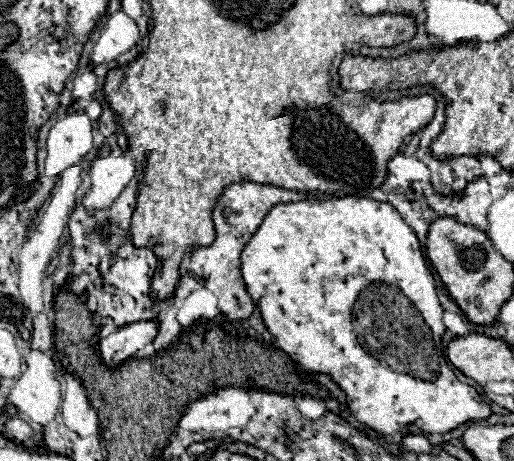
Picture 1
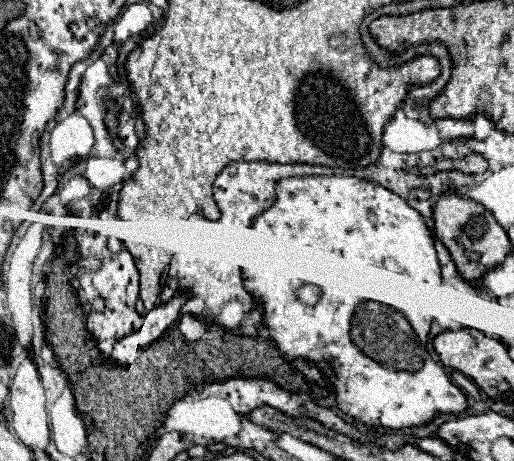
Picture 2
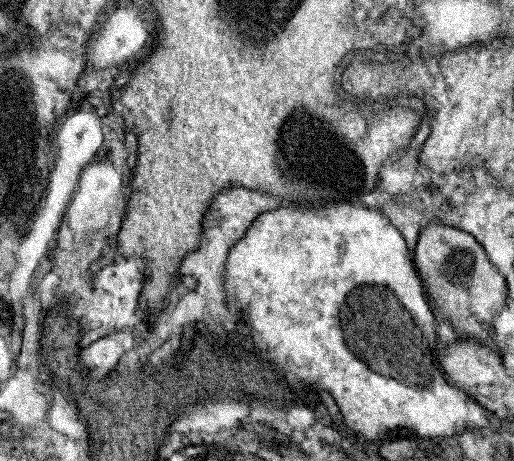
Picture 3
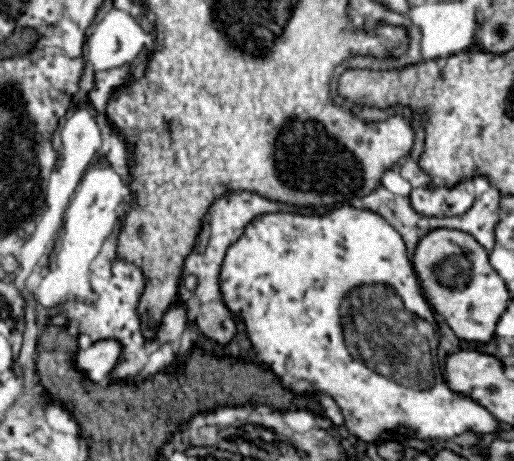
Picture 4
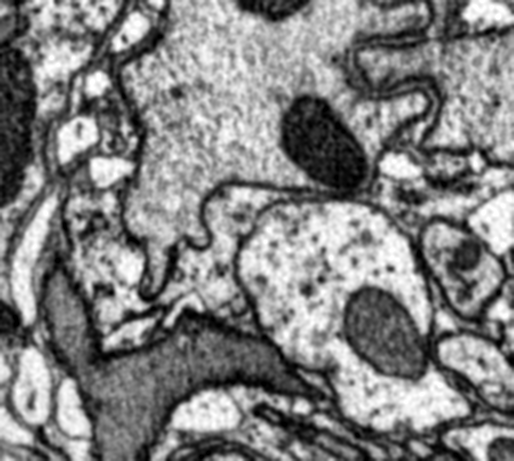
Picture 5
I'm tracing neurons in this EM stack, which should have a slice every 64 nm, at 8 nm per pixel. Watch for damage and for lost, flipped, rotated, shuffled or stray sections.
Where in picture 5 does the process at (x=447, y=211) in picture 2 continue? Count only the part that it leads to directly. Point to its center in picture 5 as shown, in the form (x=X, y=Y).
(x=470, y=275)

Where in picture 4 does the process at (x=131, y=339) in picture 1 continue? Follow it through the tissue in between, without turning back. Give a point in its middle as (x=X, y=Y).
(x=98, y=361)

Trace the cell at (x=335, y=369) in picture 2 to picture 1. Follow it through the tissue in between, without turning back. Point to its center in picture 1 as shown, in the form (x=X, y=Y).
(x=305, y=267)

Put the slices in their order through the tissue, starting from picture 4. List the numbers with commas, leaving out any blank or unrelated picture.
4, 3, 1, 5, 2

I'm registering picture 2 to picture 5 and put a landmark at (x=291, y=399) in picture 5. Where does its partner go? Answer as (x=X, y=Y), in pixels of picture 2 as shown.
(x=292, y=402)

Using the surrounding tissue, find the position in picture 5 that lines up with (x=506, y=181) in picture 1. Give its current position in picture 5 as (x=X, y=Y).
(x=496, y=184)

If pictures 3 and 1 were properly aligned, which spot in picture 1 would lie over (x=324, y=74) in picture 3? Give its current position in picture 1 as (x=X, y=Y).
(x=314, y=77)

